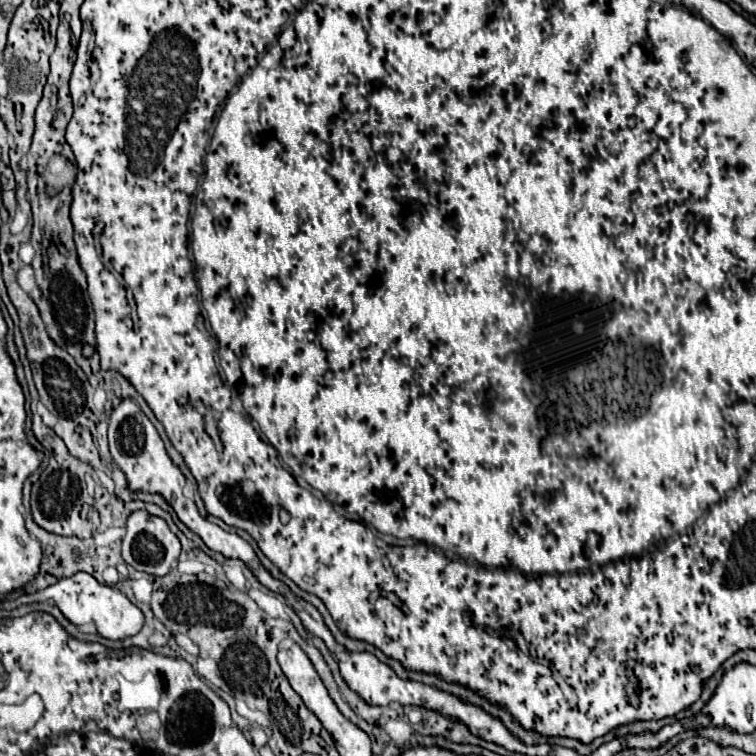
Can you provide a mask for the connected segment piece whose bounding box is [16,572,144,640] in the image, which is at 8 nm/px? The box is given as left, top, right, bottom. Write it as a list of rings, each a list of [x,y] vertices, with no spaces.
[[[76,572],[74,576],[62,578],[56,584],[52,584],[50,588],[44,588],[42,592],[34,592],[34,594],[24,594],[20,596],[16,602],[18,604],[28,604],[28,602],[44,602],[52,598],[56,602],[56,606],[62,610],[62,614],[76,626],[80,624],[88,624],[94,622],[98,632],[104,638],[110,640],[124,640],[126,636],[134,636],[140,632],[142,624],[144,624],[144,616],[142,612],[114,586],[102,584],[98,582],[92,574],[88,572]]]

